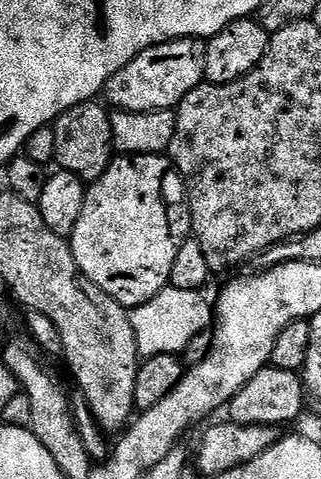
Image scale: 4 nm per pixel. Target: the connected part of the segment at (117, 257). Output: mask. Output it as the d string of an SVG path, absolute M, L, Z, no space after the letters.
M117 155L102 178L91 181L84 193L82 215L74 226L70 243L74 262L94 286L98 286L123 308L133 309L150 302L163 288L169 287L170 270L174 270L174 257L182 250L182 242L190 239L192 213L188 206L188 193L184 179L174 170L167 155Z

